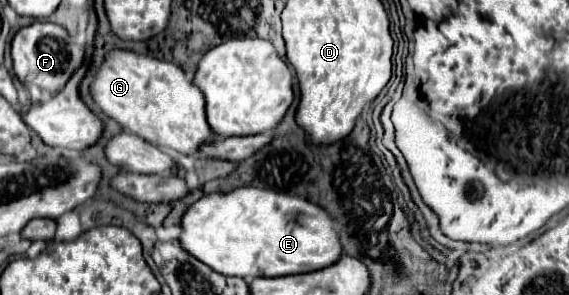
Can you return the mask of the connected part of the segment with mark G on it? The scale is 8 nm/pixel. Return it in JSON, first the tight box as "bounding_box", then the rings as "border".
{"bounding_box":[91,51,217,155],"border":[[[111,51],[91,85],[91,93],[105,115],[157,147],[169,147],[183,155],[199,155],[203,145],[217,139],[207,125],[203,91],[173,63],[133,51]]]}

